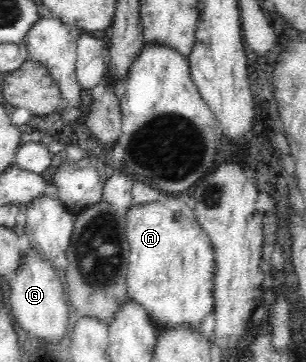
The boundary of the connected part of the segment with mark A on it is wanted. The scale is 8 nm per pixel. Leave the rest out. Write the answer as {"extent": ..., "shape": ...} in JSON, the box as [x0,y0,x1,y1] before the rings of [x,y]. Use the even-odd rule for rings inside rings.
{"extent":[123,195,213,331],"shape":[[[165,195],[164,199],[163,204],[133,204],[123,215],[129,244],[127,293],[145,308],[157,331],[178,326],[199,328],[200,320],[212,310],[213,246],[189,200]]]}

